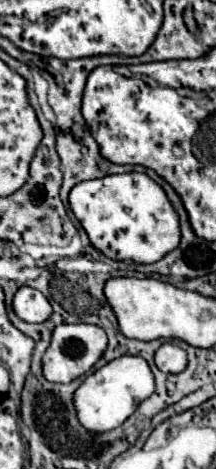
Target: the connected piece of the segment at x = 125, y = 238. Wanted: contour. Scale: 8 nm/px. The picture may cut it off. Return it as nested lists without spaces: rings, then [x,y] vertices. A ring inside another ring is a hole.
[[[144,173],[108,175],[102,179],[82,181],[70,191],[70,207],[88,233],[92,245],[110,259],[154,263],[180,243],[178,215],[172,203],[164,189]]]

